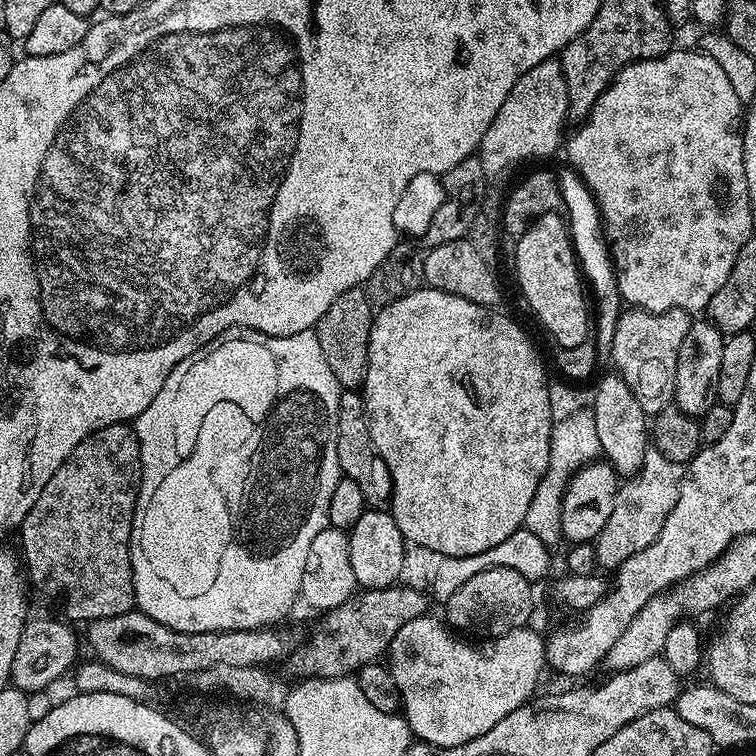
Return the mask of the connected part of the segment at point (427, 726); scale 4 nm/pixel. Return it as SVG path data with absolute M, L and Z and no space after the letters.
M425 614L414 618L414 622L406 622L406 626L394 634L386 653L386 663L400 691L402 715L413 737L425 744L449 748L462 746L486 734L486 730L498 726L506 714L533 699L536 683L546 672L546 640L532 626L525 626L510 634L473 642L453 631L443 619L435 620L432 614Z

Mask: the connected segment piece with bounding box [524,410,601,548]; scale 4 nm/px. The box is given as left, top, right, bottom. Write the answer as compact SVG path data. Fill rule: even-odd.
M581 410L576 412L566 419L557 421L552 428L551 444L550 444L550 466L546 474L543 475L542 481L538 484L535 491L533 501L530 502L530 507L526 510L526 518L524 519L524 527L532 534L537 534L538 538L542 539L544 545L549 548L554 548L559 542L561 543L561 498L564 496L565 486L568 484L569 478L588 463L593 463L598 457L600 451L600 443L598 442L597 430L594 427L594 420L591 411Z

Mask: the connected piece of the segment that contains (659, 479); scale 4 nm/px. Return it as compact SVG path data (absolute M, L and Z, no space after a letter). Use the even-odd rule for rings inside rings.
M655 446L645 448L640 467L617 487L614 511L606 526L602 526L602 530L596 535L596 563L601 569L620 568L626 558L638 554L638 550L646 550L646 546L650 546L650 542L658 538L658 530L662 530L670 510L674 510L674 502L678 502L680 497L681 479L681 469L671 464Z

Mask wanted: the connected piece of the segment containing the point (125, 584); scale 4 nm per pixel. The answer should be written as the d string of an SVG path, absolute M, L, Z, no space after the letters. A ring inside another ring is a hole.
M131 423L111 424L91 432L72 453L54 470L50 482L38 494L38 502L30 506L30 514L20 523L18 537L22 564L31 587L53 596L64 607L69 621L91 622L114 618L136 608L132 581L132 523L136 496L140 486L140 443Z

